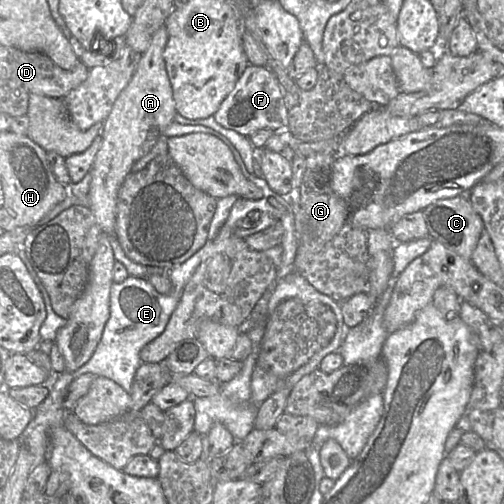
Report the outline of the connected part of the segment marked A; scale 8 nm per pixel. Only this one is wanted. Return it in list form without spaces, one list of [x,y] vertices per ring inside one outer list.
[[[163,25],[155,32],[149,47],[141,55],[131,80],[114,102],[101,130],[102,143],[90,169],[91,182],[87,196],[89,198],[89,209],[93,213],[102,232],[107,235],[115,235],[117,196],[124,179],[131,172],[133,164],[151,150],[164,129],[174,120],[176,113],[175,102],[163,58],[163,51],[167,40],[167,29]]]

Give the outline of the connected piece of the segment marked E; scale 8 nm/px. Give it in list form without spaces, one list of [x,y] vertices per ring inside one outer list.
[[[208,239],[206,244],[189,259],[168,272],[172,288],[167,295],[160,294],[145,278],[129,275],[124,282],[113,282],[110,290],[110,317],[92,357],[75,372],[65,371],[60,374],[59,381],[70,383],[83,374],[92,373],[113,380],[130,393],[136,371],[142,364],[140,351],[165,330],[172,313],[178,306],[186,284],[200,263],[206,259],[211,243],[212,241]]]

